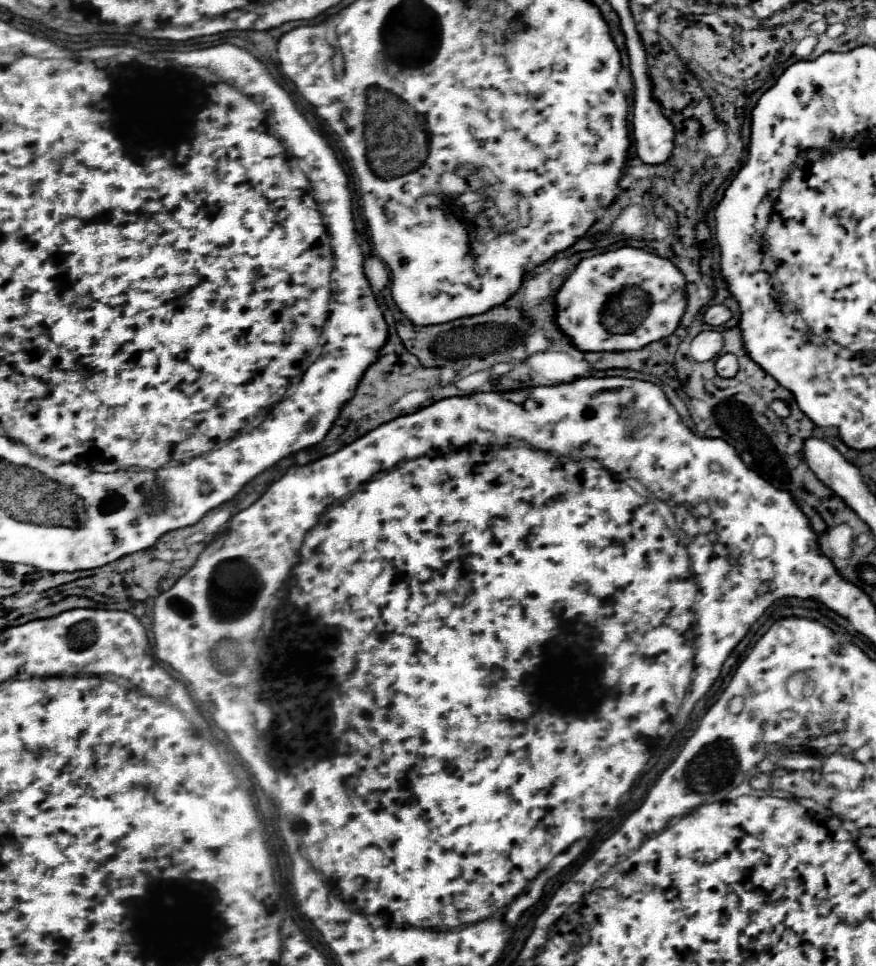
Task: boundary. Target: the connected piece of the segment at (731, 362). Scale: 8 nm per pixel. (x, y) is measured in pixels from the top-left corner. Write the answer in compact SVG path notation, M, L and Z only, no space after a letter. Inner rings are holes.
M723 353L715 359L715 371L719 377L723 379L731 379L739 373L739 363L737 363L737 357L733 353Z

